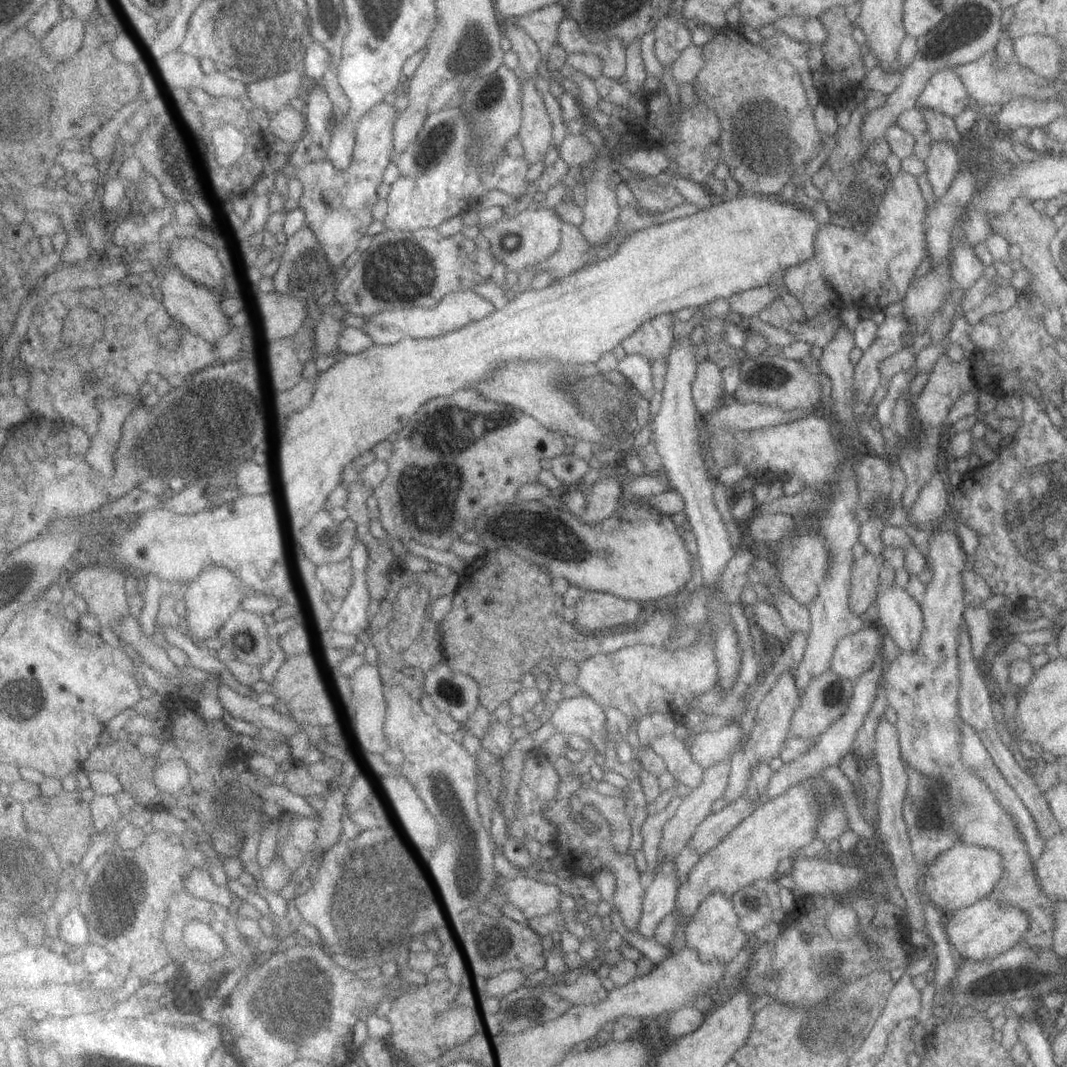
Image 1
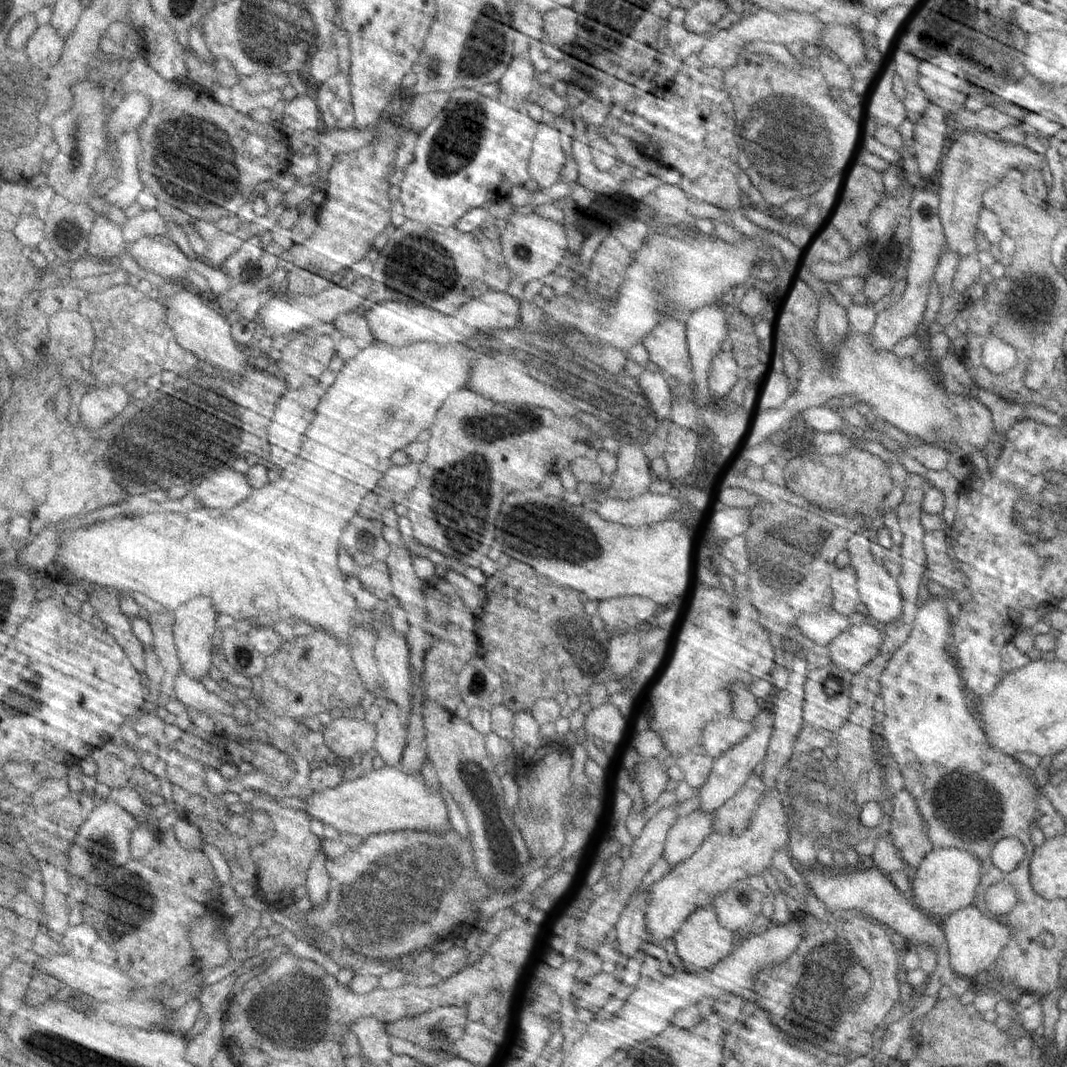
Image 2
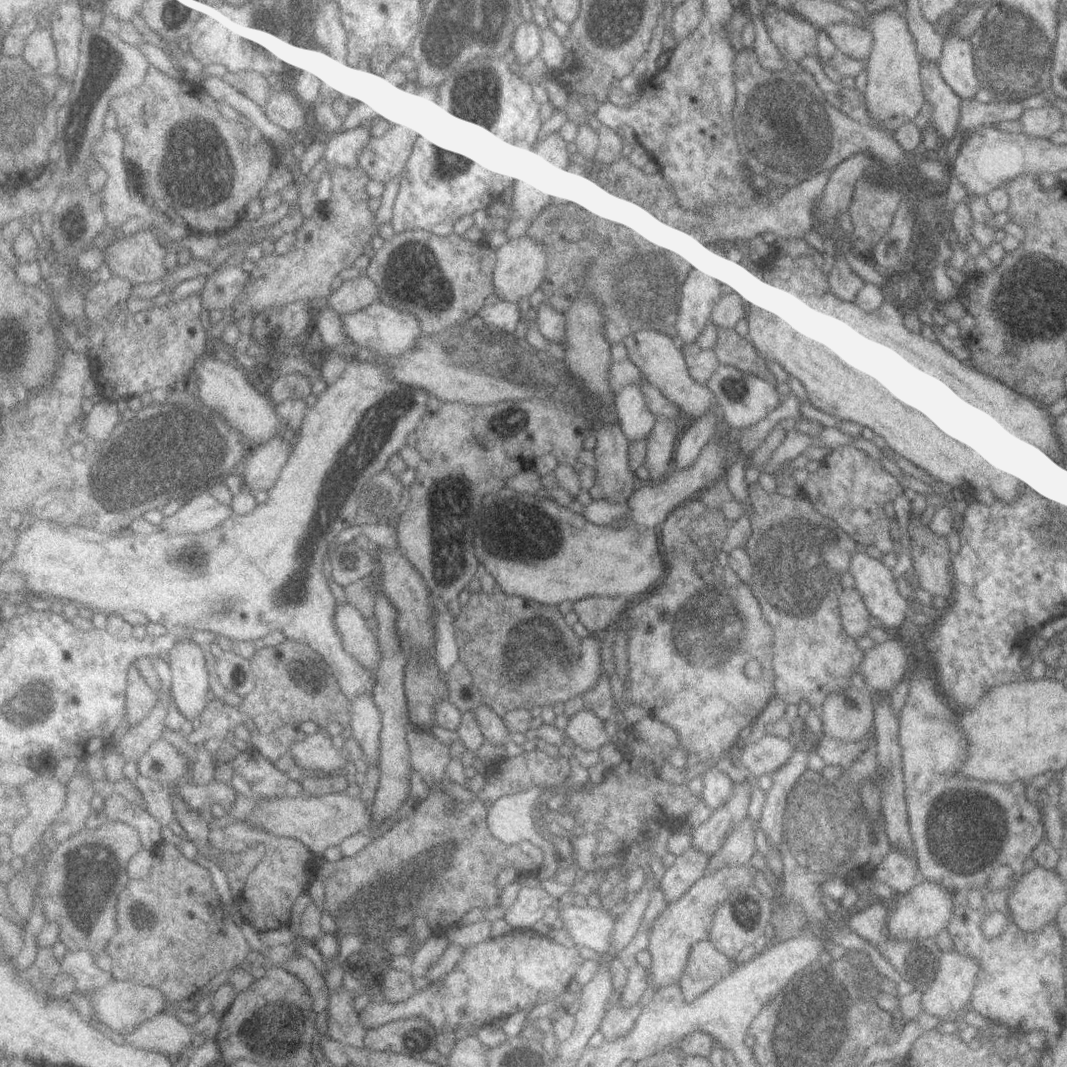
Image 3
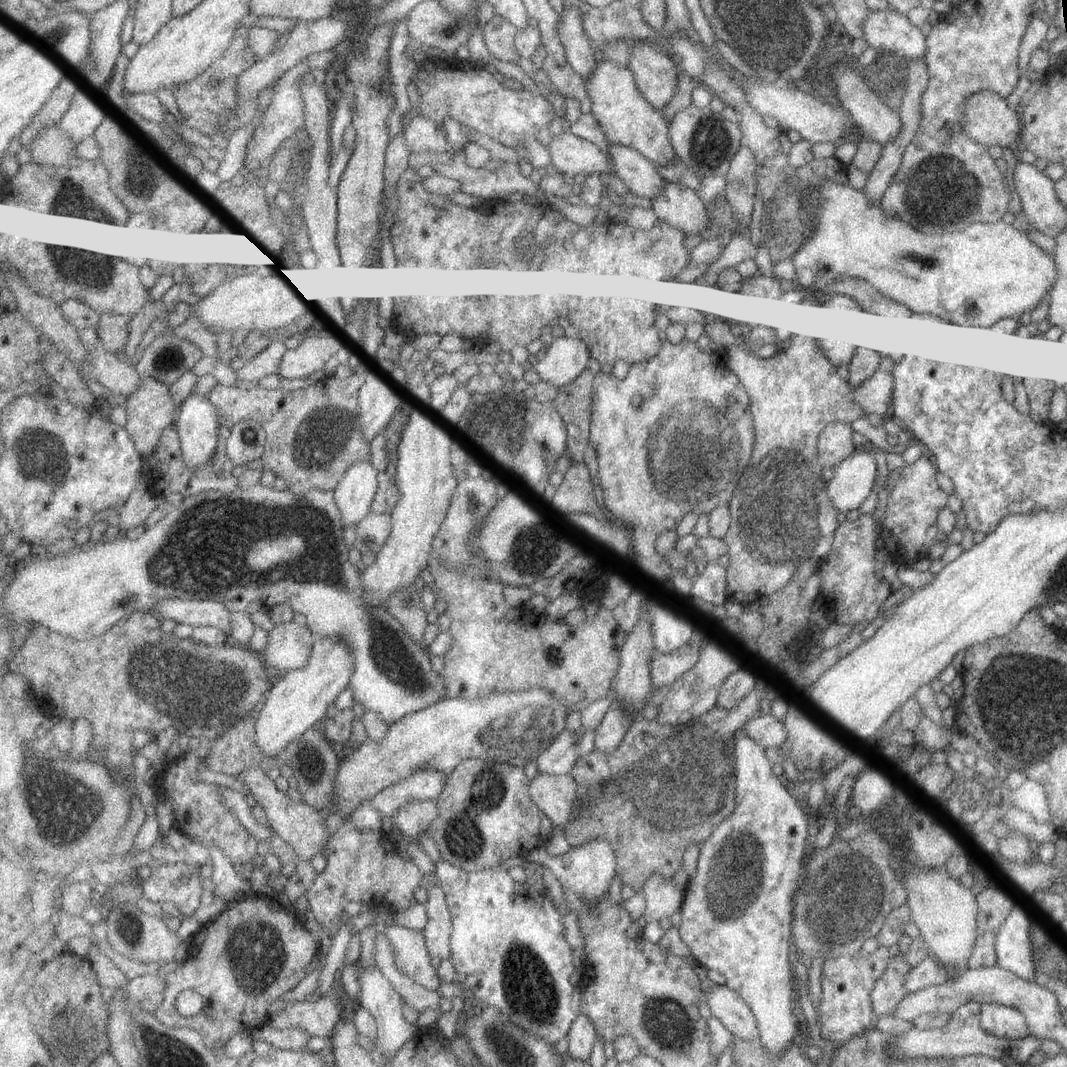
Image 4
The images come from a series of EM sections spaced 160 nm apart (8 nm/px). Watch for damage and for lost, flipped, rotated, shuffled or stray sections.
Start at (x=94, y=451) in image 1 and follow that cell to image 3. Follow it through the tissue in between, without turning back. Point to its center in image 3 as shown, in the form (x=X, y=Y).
(x=101, y=423)

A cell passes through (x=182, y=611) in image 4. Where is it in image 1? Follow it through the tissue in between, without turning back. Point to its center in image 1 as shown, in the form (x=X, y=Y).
(x=252, y=479)

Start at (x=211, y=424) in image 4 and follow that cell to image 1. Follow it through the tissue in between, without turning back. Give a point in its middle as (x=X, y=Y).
(x=215, y=597)

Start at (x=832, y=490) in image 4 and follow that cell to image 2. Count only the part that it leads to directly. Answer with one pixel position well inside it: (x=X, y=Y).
(x=879, y=592)

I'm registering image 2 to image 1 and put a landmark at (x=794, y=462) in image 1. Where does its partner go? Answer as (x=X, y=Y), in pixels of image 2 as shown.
(x=785, y=456)

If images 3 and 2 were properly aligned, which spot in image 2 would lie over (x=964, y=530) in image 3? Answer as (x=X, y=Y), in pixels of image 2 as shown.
(x=962, y=516)

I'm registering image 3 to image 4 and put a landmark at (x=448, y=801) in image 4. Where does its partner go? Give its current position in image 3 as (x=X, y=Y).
(x=406, y=297)

